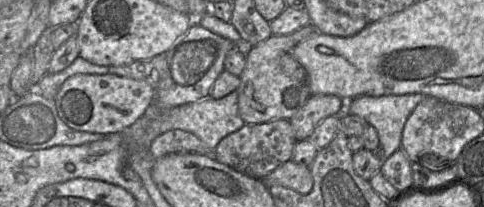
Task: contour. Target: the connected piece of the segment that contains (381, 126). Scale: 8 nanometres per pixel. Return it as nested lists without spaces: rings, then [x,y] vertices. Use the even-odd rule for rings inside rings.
[[[423,93],[360,96],[347,101],[345,112],[362,117],[377,130],[379,146],[372,152],[382,164],[401,148],[407,118],[425,97]]]

